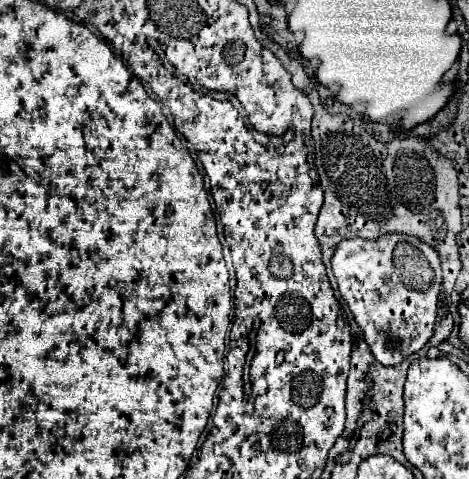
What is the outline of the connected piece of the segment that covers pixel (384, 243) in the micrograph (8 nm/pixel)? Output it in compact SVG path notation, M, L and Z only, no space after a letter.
M384 233L376 239L344 239L334 249L332 271L338 279L338 291L342 299L348 303L358 327L362 329L364 341L378 363L402 363L408 355L420 351L428 343L436 327L438 297L442 287L442 257L436 247L406 233Z

